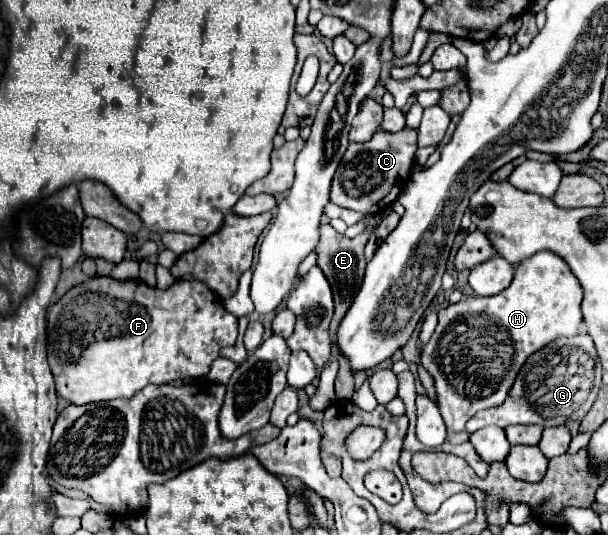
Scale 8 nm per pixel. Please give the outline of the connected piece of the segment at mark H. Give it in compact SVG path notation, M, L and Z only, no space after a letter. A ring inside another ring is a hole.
M550 251L536 253L534 257L524 259L516 271L514 279L508 289L494 297L464 297L462 301L442 307L438 311L438 327L430 341L422 349L422 367L432 375L434 389L436 389L436 405L444 417L444 423L448 429L460 433L466 427L466 421L474 417L480 409L490 409L500 405L514 383L514 377L530 357L530 353L536 353L542 349L542 345L548 345L550 341L558 337L576 335L582 323L582 287L566 261L558 259L558 255ZM470 315L486 315L484 325L488 329L472 329L470 327Z

